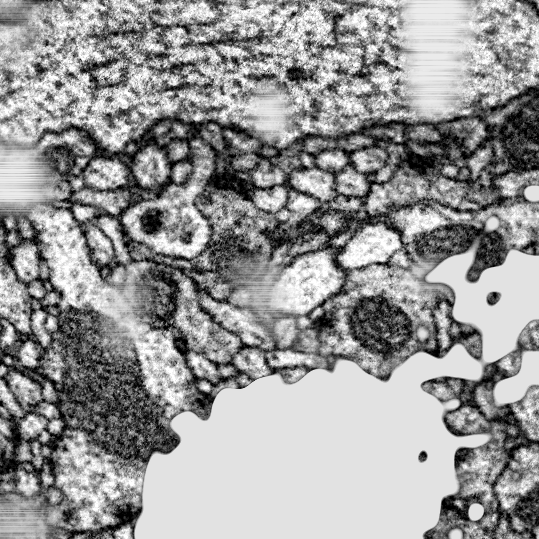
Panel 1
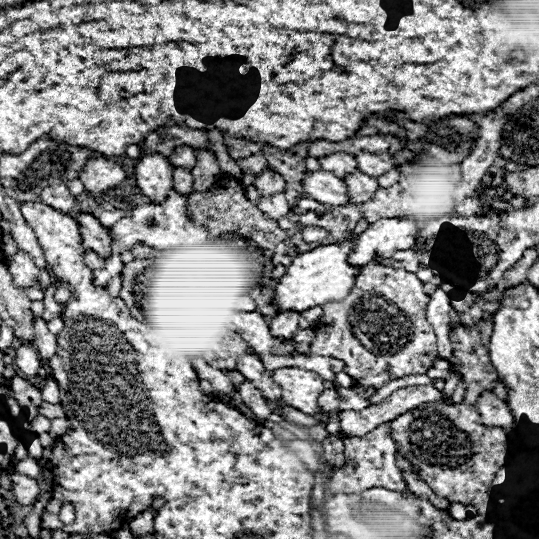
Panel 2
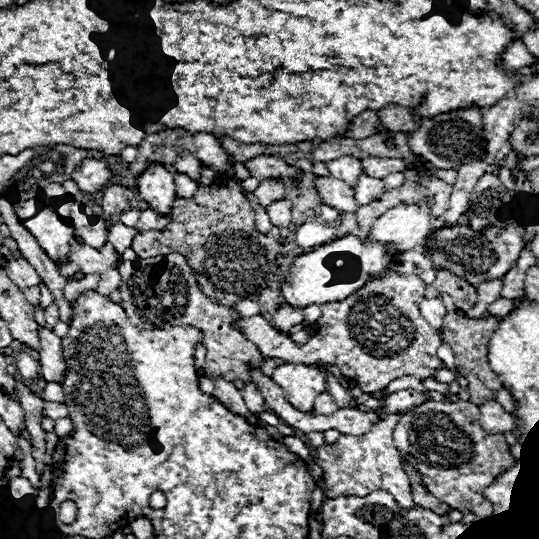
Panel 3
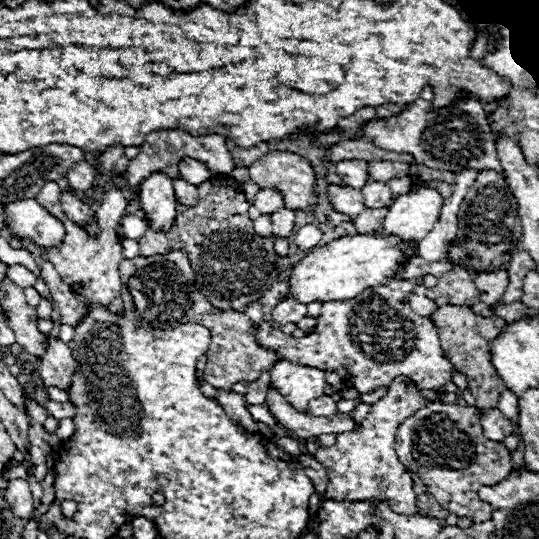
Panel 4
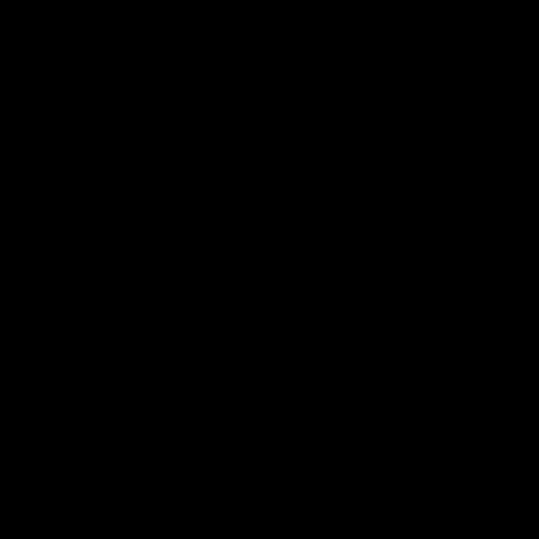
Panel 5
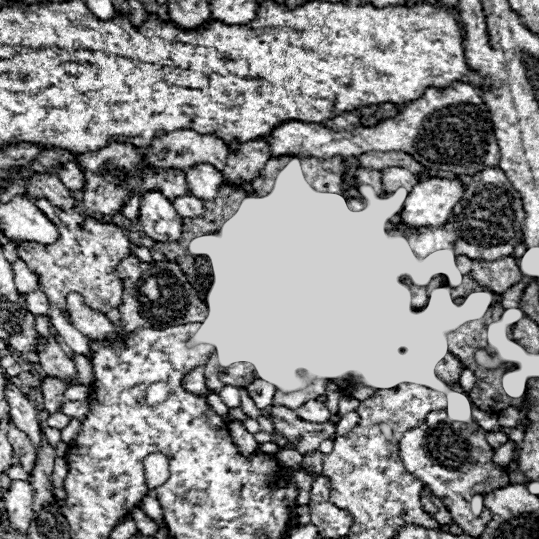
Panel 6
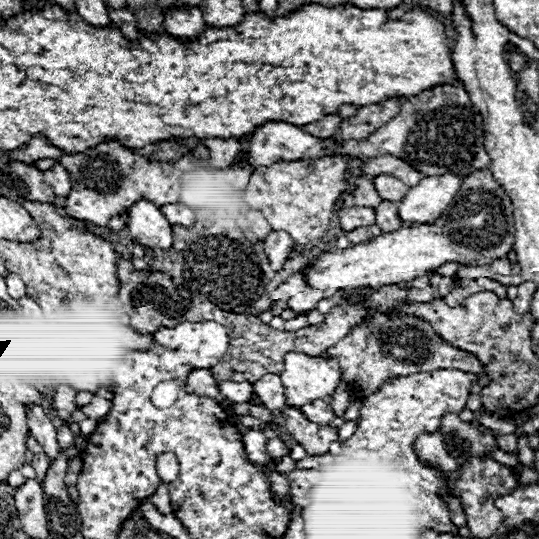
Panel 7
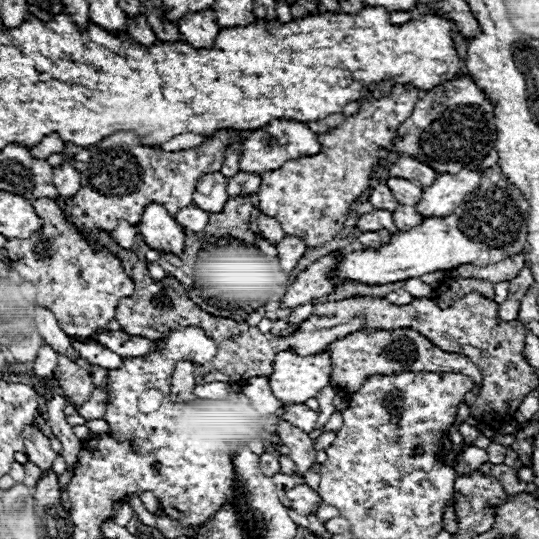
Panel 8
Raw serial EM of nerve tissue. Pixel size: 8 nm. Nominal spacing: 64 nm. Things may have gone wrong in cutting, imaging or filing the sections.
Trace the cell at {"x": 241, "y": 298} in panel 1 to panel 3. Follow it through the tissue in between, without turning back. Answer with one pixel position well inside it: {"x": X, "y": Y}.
{"x": 248, "y": 307}

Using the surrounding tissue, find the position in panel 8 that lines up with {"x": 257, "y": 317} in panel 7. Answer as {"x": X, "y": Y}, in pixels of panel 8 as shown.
{"x": 246, "y": 319}

